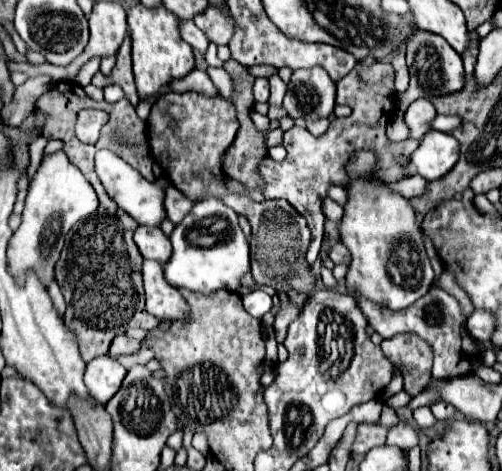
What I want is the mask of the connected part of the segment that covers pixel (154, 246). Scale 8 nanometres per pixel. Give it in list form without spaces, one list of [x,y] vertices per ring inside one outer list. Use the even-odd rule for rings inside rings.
[[[140,226],[134,234],[134,242],[138,244],[144,260],[150,258],[150,260],[156,260],[156,262],[162,262],[162,264],[166,264],[170,260],[172,246],[170,246],[168,236],[160,228]]]

